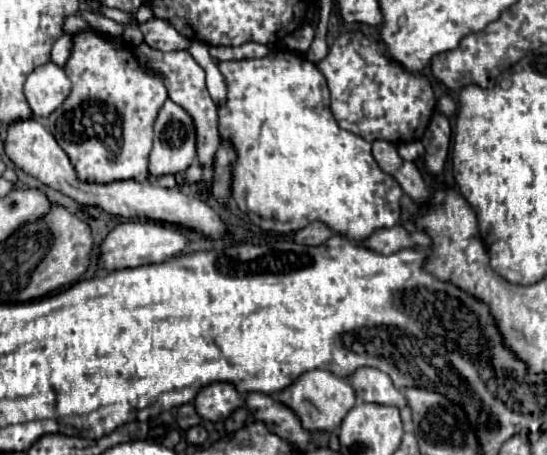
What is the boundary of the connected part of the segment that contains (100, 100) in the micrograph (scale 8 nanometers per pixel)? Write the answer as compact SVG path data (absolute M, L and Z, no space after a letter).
M79 32L73 38L73 52L71 58L65 66L65 72L69 76L69 80L73 82L71 94L67 96L67 100L49 116L49 128L57 140L57 144L65 150L65 154L69 156L75 174L79 180L83 182L97 182L97 184L109 184L115 180L135 180L135 182L145 182L149 178L147 174L147 156L151 152L151 142L153 142L153 122L155 122L155 114L159 112L159 108L163 106L163 102L167 100L167 90L163 86L163 78L159 78L159 74L147 74L147 70L143 70L143 66L139 66L139 62L135 62L135 54L129 46L115 46L113 42L105 40L103 36L99 36L97 32Z

